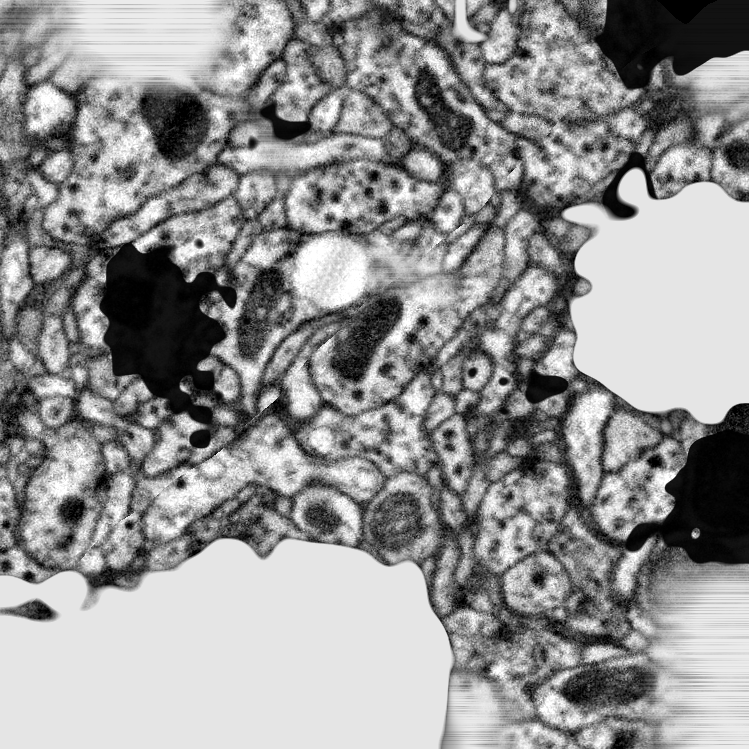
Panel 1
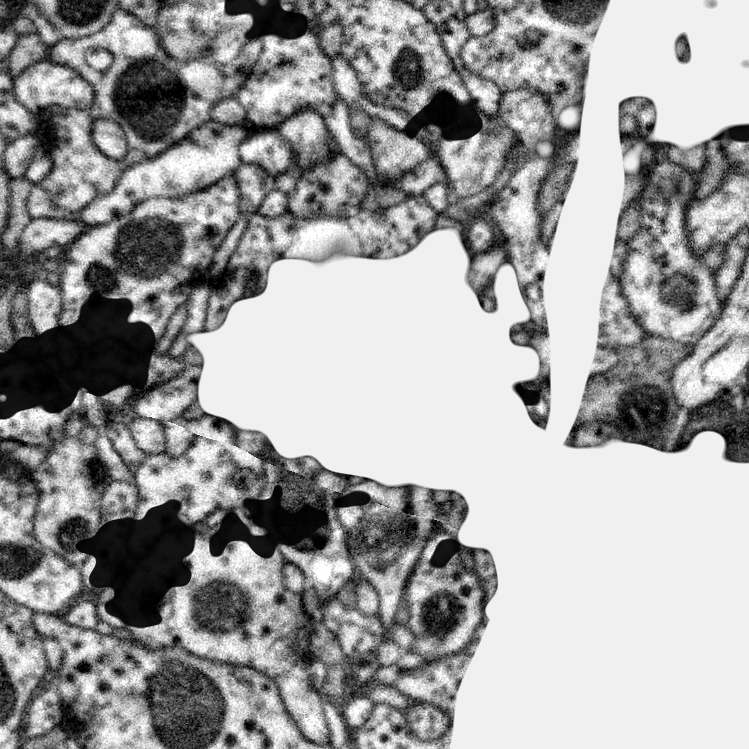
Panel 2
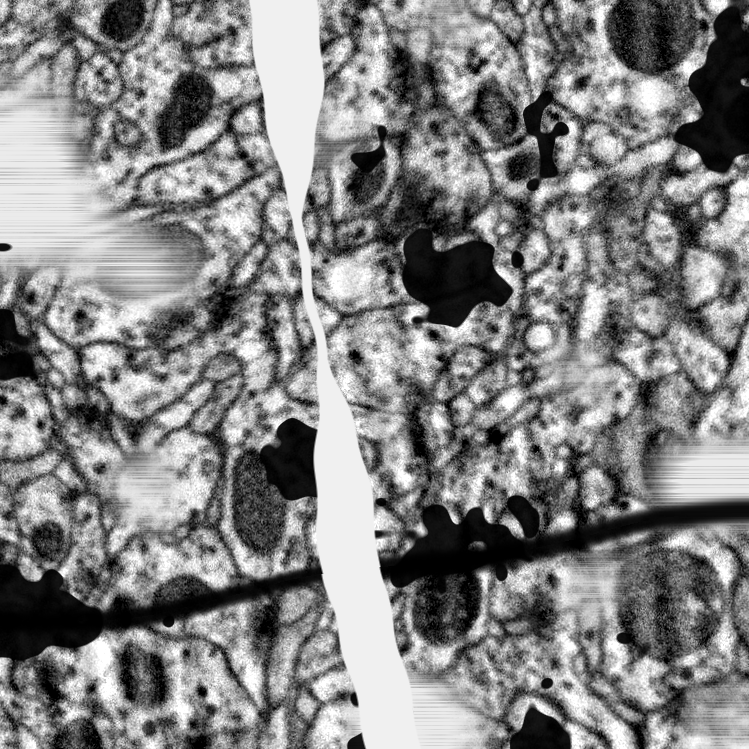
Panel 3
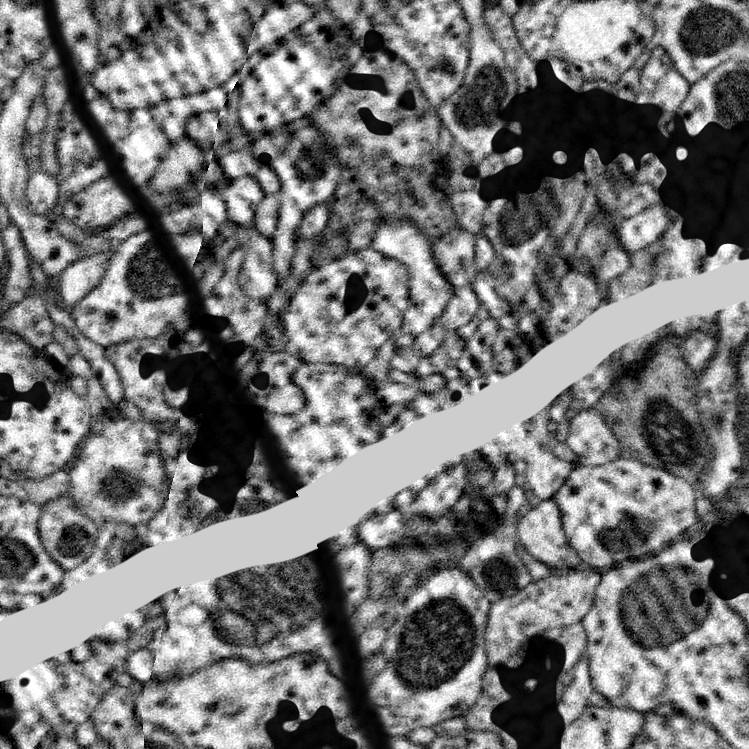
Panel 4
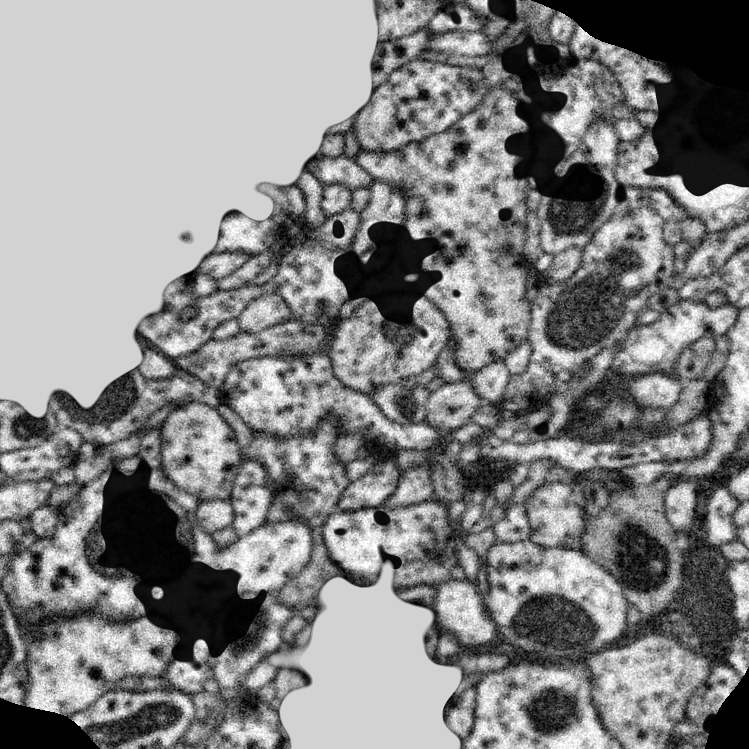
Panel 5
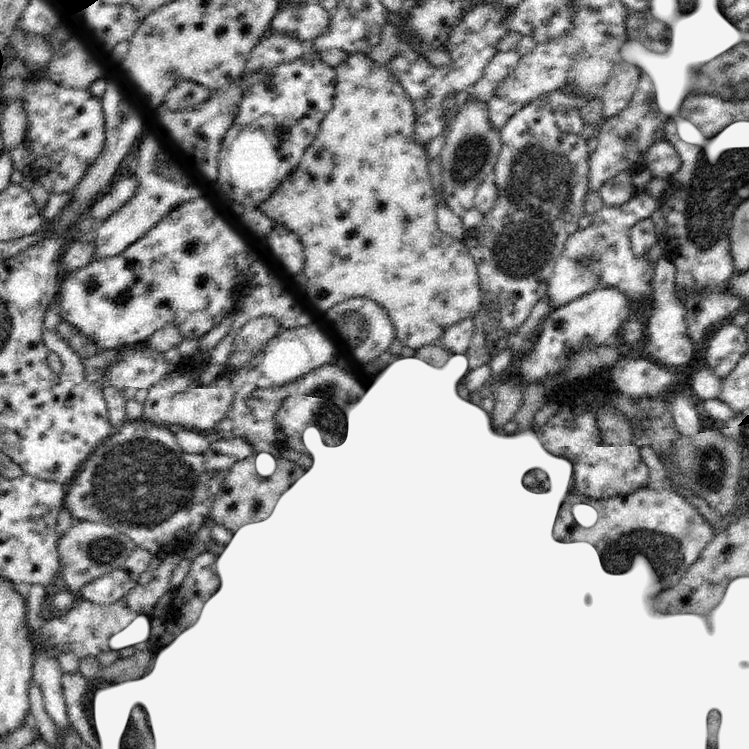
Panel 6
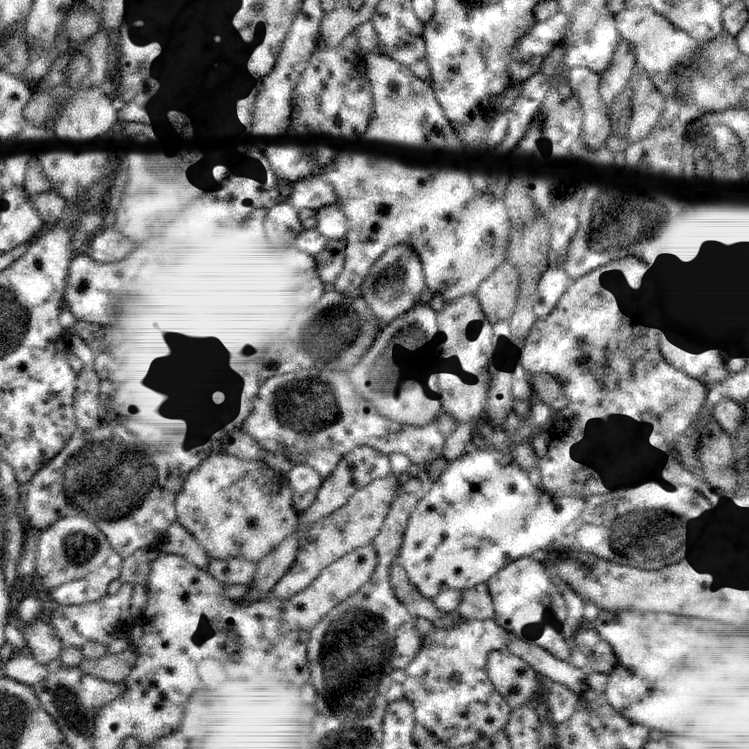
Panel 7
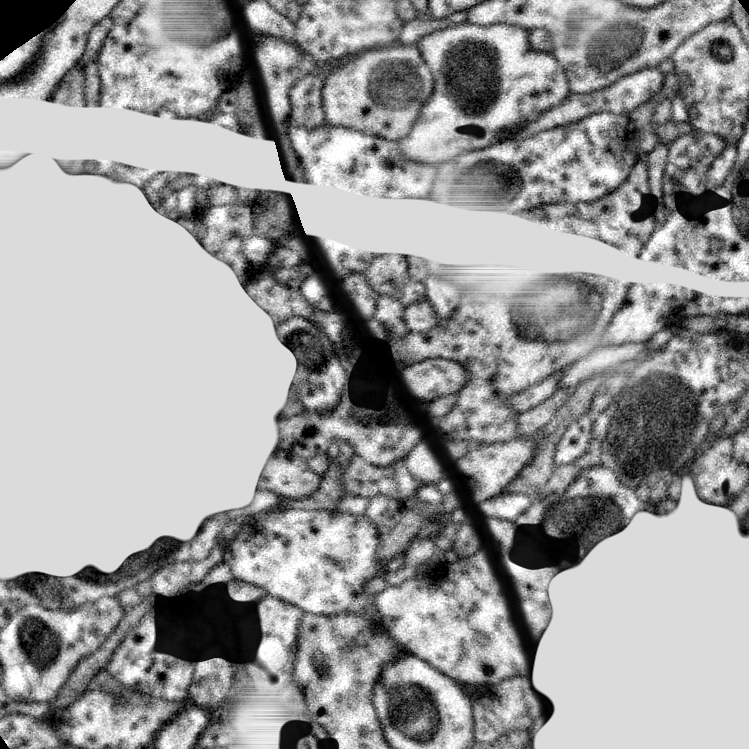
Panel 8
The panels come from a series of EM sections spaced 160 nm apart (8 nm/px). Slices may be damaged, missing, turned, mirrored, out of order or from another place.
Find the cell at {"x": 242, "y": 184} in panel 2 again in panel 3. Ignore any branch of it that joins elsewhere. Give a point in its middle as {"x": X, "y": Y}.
{"x": 282, "y": 210}

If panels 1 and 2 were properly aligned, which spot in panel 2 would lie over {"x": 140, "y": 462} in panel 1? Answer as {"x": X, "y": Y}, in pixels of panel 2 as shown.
{"x": 149, "y": 451}

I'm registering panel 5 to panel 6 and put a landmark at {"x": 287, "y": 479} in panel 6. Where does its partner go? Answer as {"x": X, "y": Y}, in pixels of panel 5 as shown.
{"x": 219, "y": 438}

